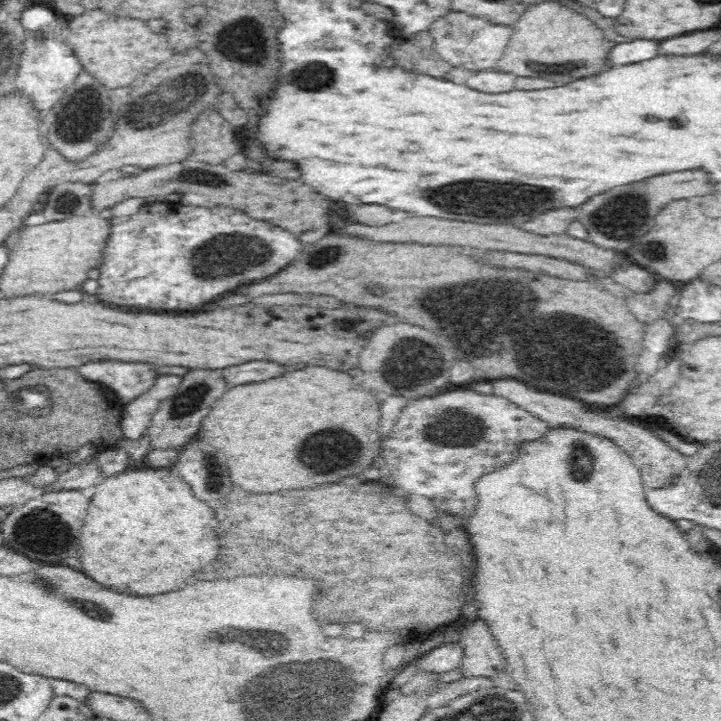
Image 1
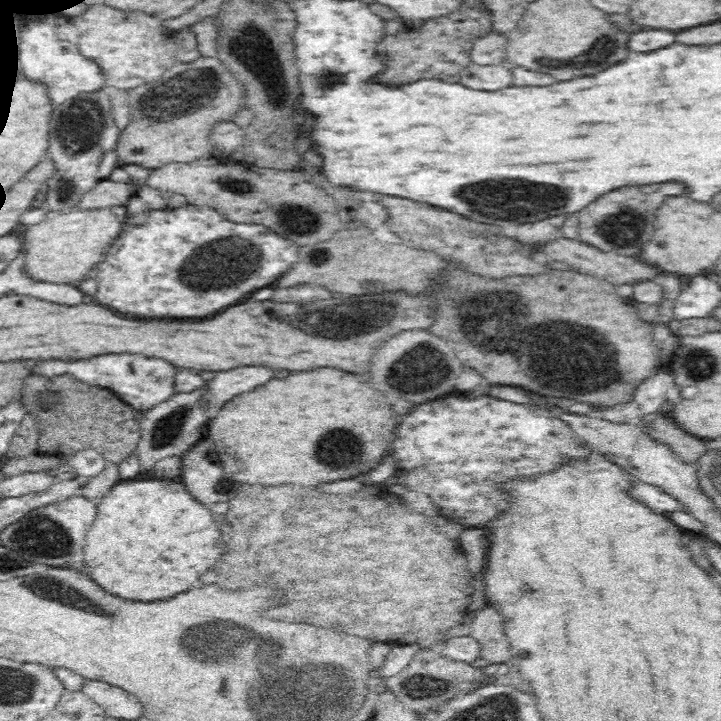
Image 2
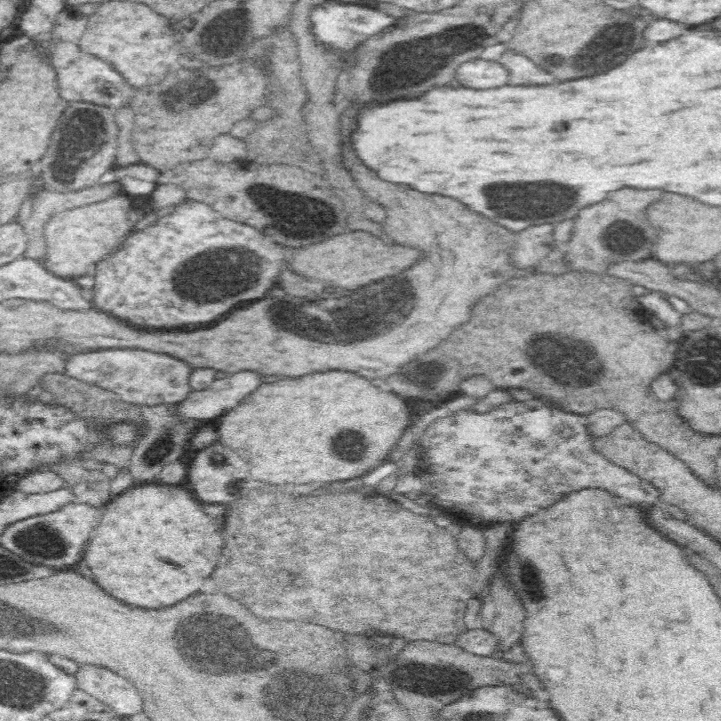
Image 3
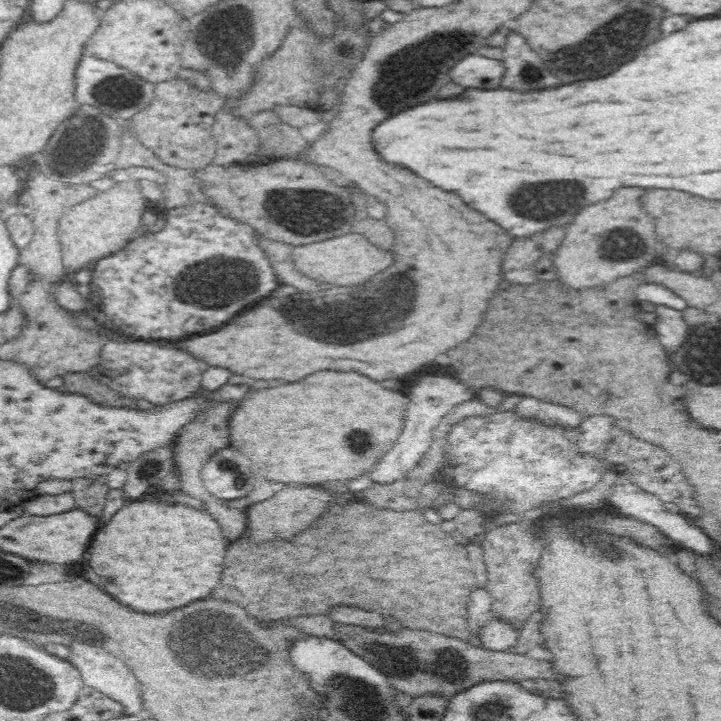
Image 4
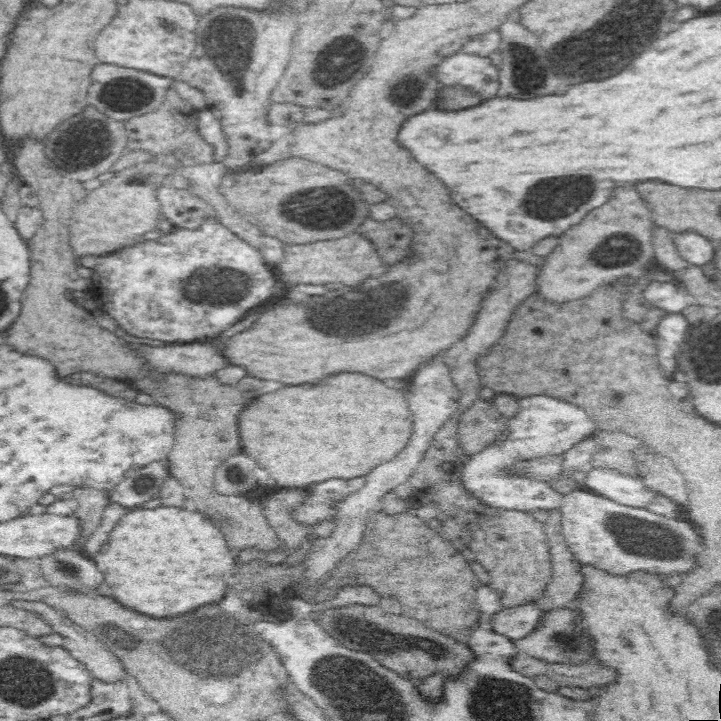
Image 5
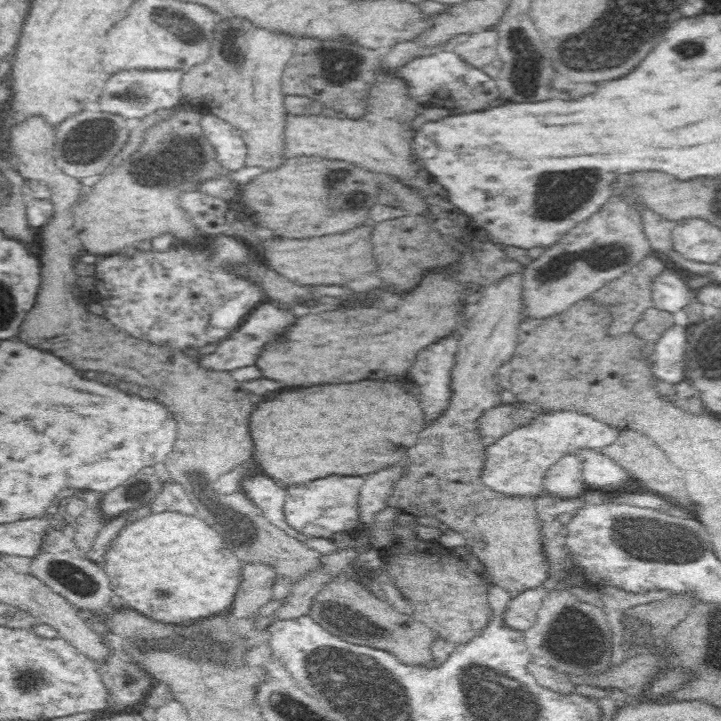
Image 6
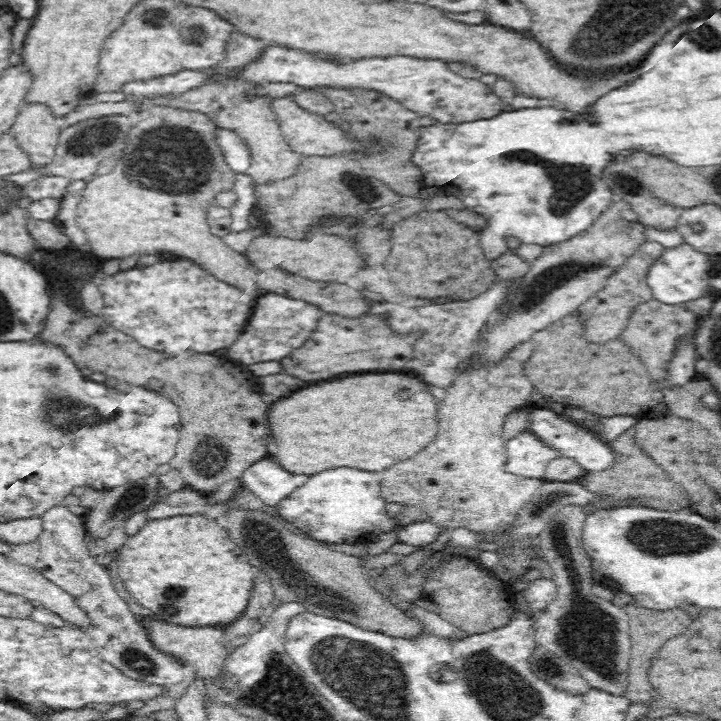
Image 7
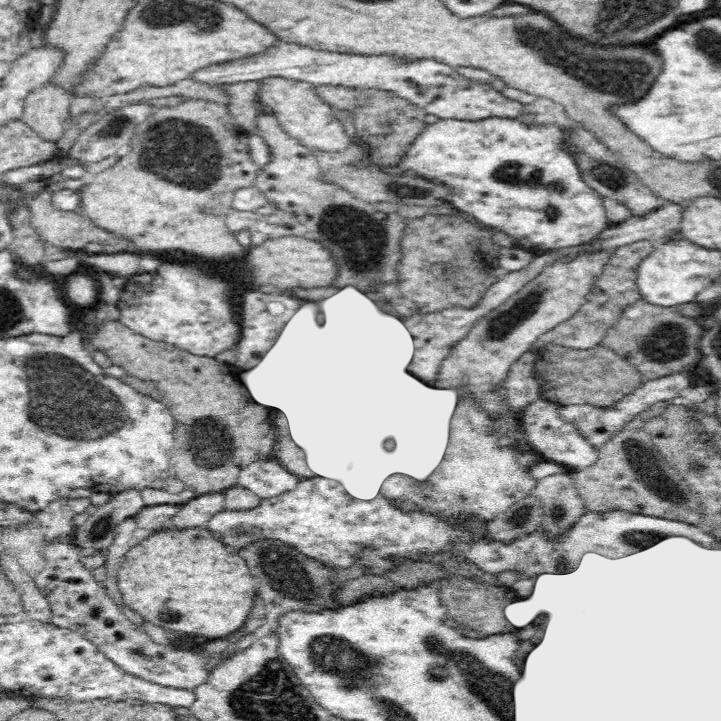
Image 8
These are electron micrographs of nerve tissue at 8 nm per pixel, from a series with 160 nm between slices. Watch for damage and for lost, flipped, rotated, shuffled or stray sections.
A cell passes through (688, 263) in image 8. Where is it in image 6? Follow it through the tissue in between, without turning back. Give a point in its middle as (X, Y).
(670, 294)

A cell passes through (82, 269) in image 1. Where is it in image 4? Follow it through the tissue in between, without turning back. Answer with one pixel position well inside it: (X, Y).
(100, 228)

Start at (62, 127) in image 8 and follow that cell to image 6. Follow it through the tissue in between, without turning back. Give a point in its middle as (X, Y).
(32, 142)

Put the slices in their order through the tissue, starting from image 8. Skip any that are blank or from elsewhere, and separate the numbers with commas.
8, 7, 6, 5, 4, 3, 2, 1

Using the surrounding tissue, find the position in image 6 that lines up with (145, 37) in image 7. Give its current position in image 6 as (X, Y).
(151, 33)

